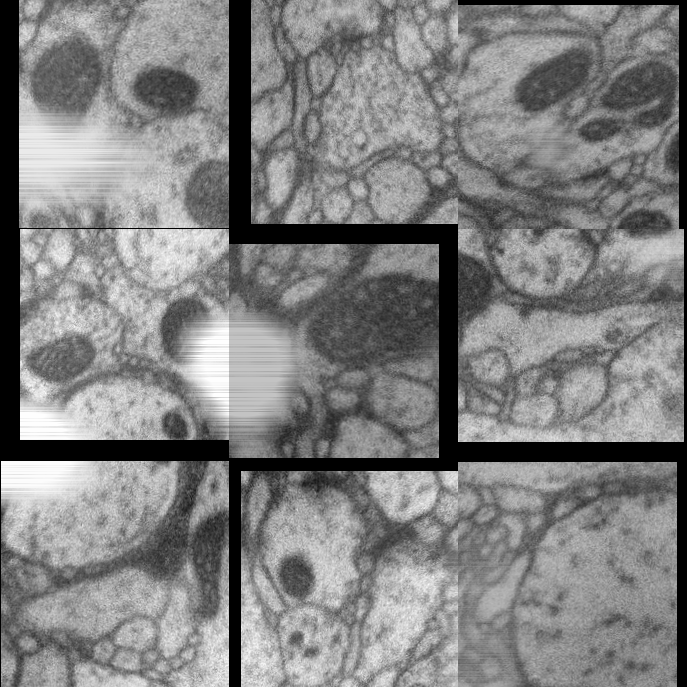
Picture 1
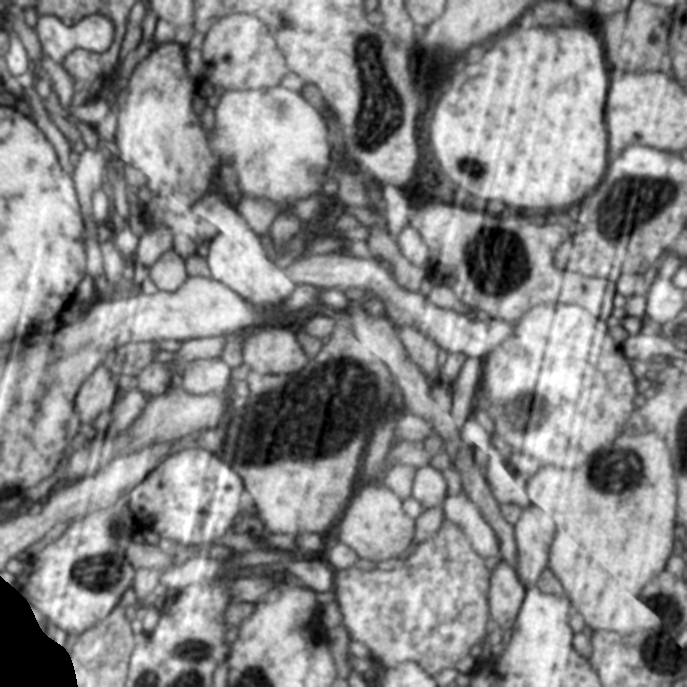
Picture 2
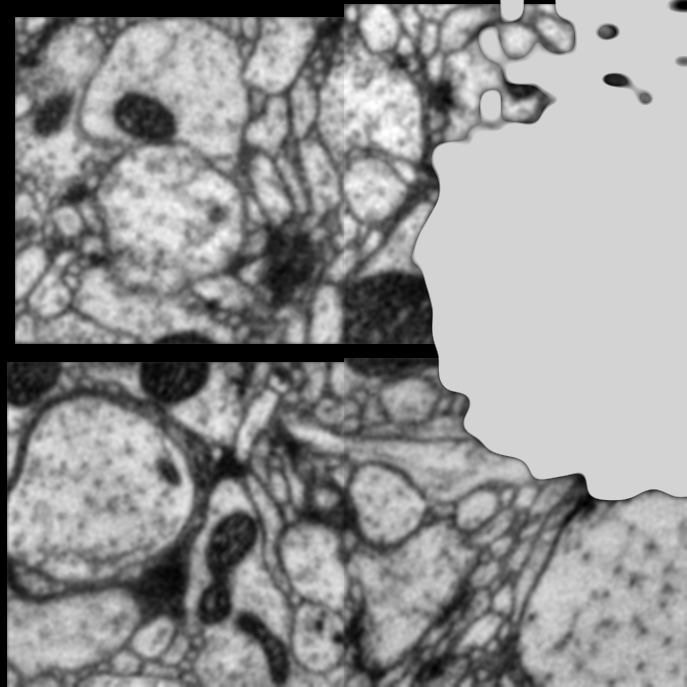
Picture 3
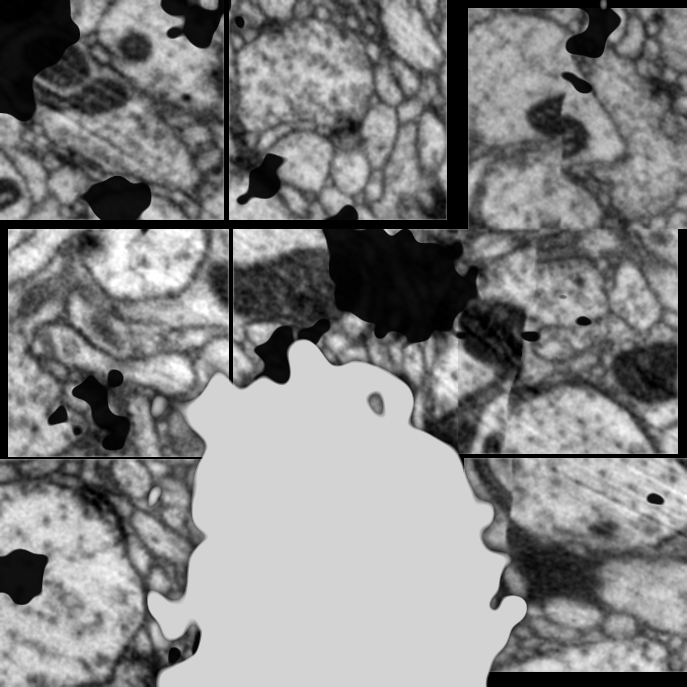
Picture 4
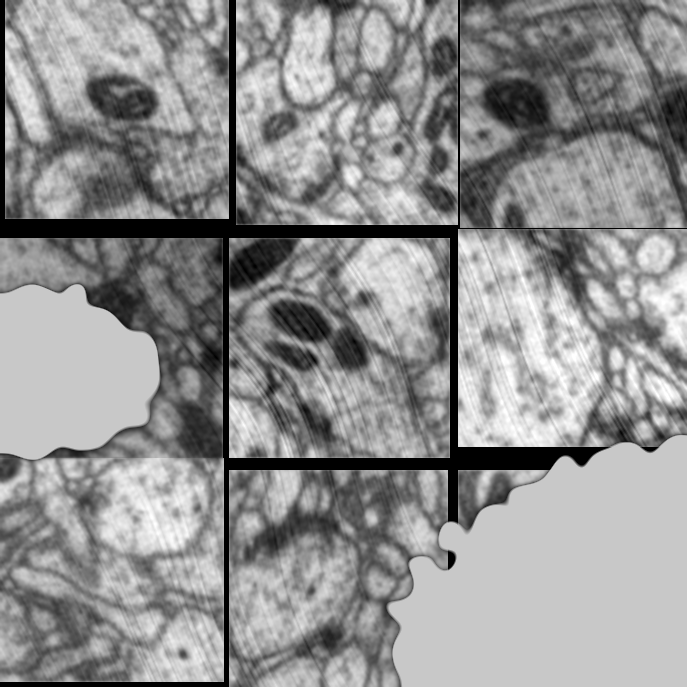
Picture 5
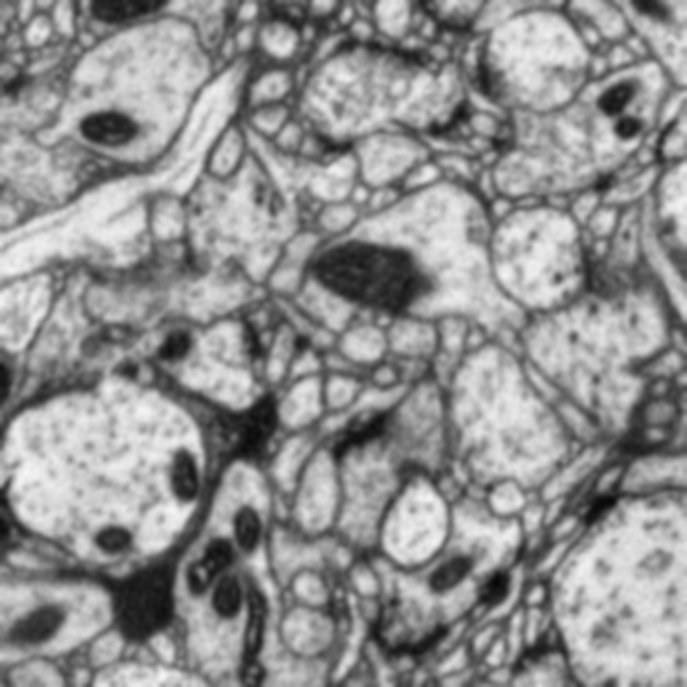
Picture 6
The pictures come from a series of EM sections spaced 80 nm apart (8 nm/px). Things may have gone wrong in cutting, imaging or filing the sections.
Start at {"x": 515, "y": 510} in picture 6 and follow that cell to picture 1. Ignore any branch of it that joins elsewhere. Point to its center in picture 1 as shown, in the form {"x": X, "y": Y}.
{"x": 460, "y": 503}

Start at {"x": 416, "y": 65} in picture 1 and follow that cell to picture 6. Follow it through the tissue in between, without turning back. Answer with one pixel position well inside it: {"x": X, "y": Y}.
{"x": 391, "y": 14}

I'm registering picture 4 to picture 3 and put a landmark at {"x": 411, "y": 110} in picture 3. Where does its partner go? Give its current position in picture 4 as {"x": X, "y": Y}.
{"x": 250, "y": 80}

